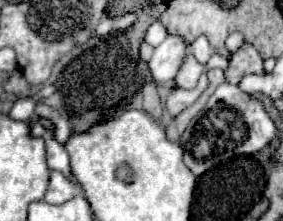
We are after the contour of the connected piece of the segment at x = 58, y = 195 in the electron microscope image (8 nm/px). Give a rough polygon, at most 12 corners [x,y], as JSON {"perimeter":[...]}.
{"perimeter":[[50,172],[44,200],[64,204],[82,194],[72,178]]}

